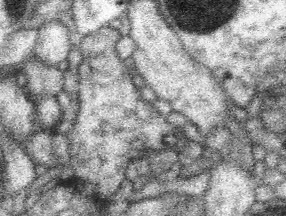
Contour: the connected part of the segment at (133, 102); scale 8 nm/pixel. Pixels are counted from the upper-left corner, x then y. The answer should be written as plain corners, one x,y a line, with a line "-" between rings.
112,25
102,26
84,36
79,43
79,50
83,56
83,62
77,70
80,79
75,89
79,91
79,104
75,108
78,116
75,118
72,130
66,133
69,142
70,167
74,171
74,177
86,181
93,186
93,192
100,199
110,200
122,185
125,179
125,171
128,163
135,158
147,158
155,151
169,149
166,145
166,137
173,135
178,142
173,146
177,153
189,141
182,128
174,128
167,123
166,117
162,117
151,103
144,101
139,89
136,89
132,81
130,68
120,60
115,50
117,41
121,38
119,30

